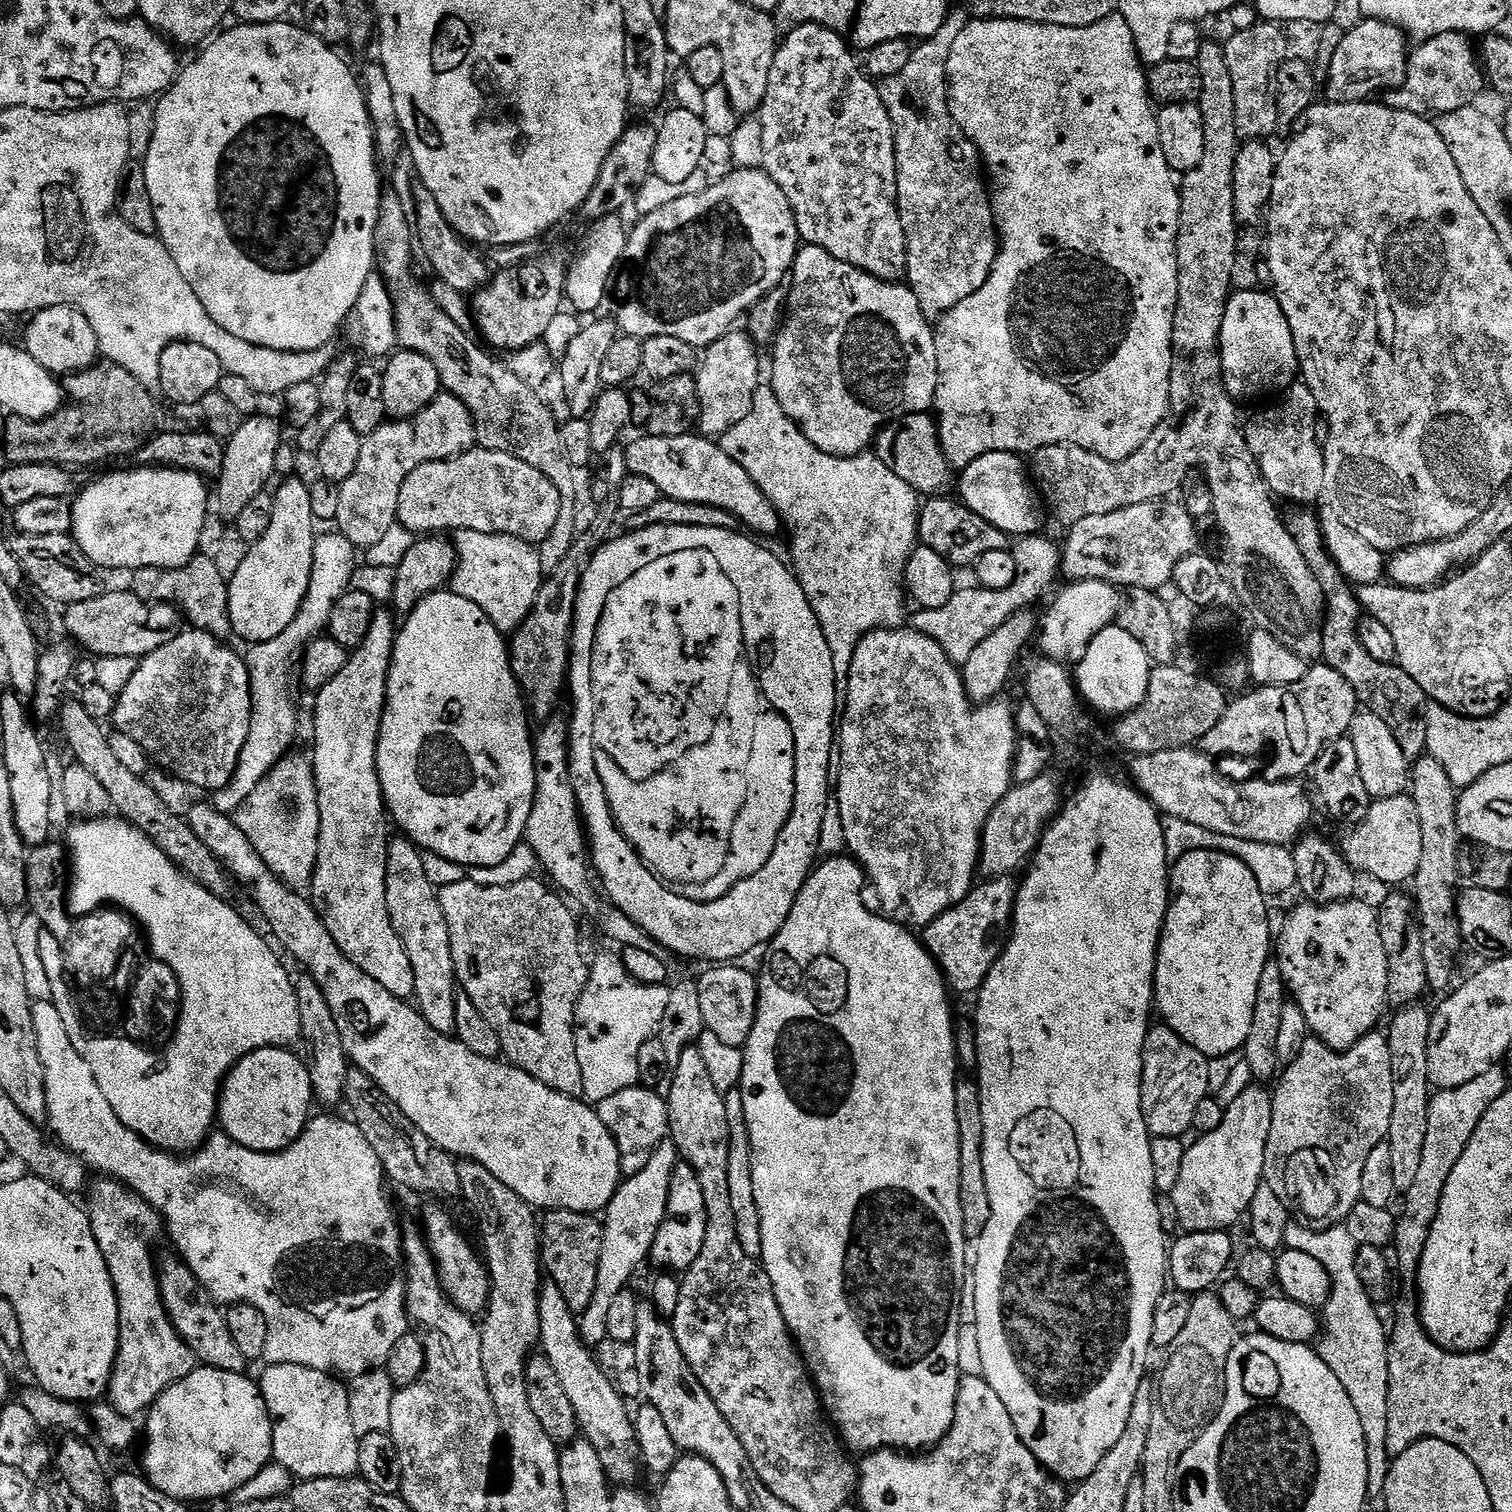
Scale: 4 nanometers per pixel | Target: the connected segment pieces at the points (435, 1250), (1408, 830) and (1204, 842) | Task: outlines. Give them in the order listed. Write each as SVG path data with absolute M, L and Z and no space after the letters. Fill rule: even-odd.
M428 1208L424 1212L423 1231L428 1237L432 1256L436 1259L436 1269L448 1298L463 1312L483 1313L488 1307L488 1296L492 1293L492 1278L488 1274L487 1263L476 1248L452 1225L452 1216L444 1208Z
M1405 794L1386 798L1372 803L1366 818L1362 823L1355 825L1351 829L1348 841L1342 844L1342 851L1348 857L1348 864L1355 868L1357 873L1369 872L1376 880L1381 880L1388 886L1404 886L1404 883L1411 881L1418 870L1418 858L1422 854L1422 838L1420 837L1420 827L1418 826L1418 810L1414 806L1411 795Z
M1182 818L1164 820L1164 837L1166 838L1166 854L1169 861L1181 860L1194 850L1214 850L1238 857L1246 866L1250 866L1250 874L1258 878L1258 886L1264 891L1265 897L1280 896L1291 888L1297 887L1298 862L1296 853L1291 847L1283 844L1263 844L1250 842L1242 838L1230 838L1226 834L1218 834L1214 830L1202 830L1202 826L1194 826L1191 822L1182 822Z

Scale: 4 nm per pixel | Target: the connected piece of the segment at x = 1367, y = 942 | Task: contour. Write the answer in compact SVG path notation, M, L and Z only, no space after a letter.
M1360 899L1337 904L1303 902L1289 914L1284 929L1278 932L1278 963L1291 999L1305 1015L1309 1033L1336 1052L1352 1048L1373 1031L1388 1004L1388 963L1386 950L1382 950L1382 934L1378 934L1377 909Z

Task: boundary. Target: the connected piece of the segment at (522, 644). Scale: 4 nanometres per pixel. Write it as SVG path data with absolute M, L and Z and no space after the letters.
M588 527L577 535L570 554L558 566L556 572L544 577L544 585L538 590L536 604L532 612L522 622L517 632L510 636L510 655L512 668L516 671L516 681L524 693L526 707L531 719L543 722L552 719L557 711L556 703L560 695L565 695L570 663L570 645L572 643L572 623L576 613L576 603L580 593L580 583L584 577L584 566L592 560L596 549L605 544L600 541L600 528L591 532Z

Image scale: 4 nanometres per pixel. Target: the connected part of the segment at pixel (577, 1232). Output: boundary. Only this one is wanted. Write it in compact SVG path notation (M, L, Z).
M548 1210L542 1216L540 1251L542 1268L547 1279L562 1290L566 1306L577 1314L590 1306L594 1290L598 1286L598 1254L602 1254L603 1223L595 1215L587 1212L566 1212Z

